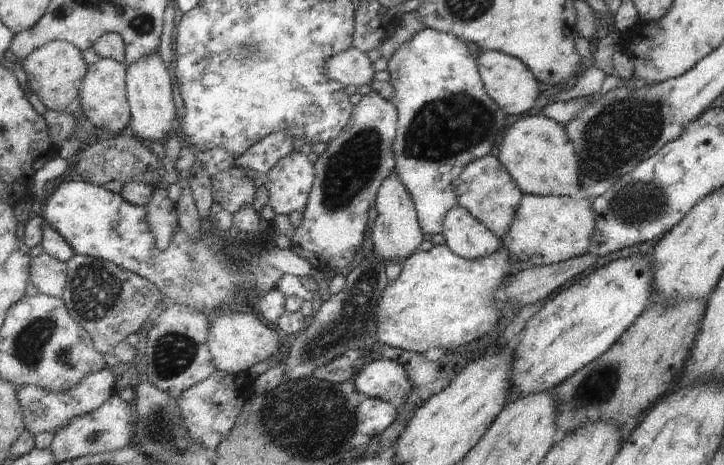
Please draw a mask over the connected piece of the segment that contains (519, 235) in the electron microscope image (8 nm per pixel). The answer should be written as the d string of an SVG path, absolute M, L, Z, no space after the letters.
M524 193L512 230L501 239L502 249L510 251L524 266L551 266L589 253L596 232L597 214L591 199Z

